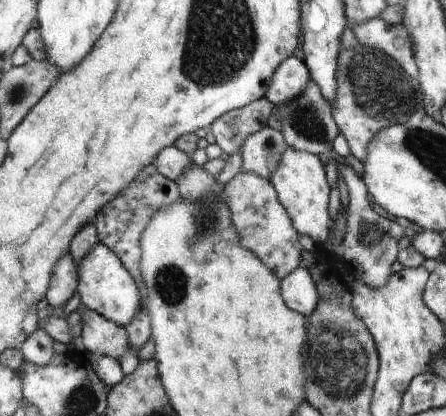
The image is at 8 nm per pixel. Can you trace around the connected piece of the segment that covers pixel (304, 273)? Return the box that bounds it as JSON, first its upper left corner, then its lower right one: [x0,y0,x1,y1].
[281,266,319,317]

